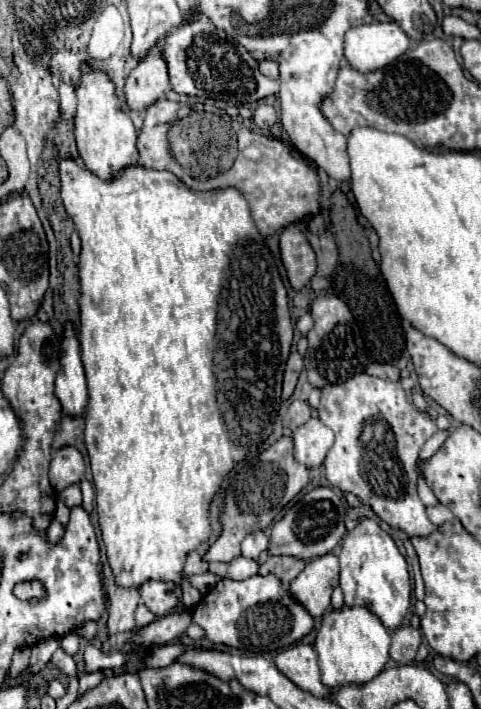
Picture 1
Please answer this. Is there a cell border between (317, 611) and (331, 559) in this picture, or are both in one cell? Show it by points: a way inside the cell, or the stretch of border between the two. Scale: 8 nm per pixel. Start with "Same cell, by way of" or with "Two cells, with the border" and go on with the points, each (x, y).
Same cell, by way of (321, 565)

